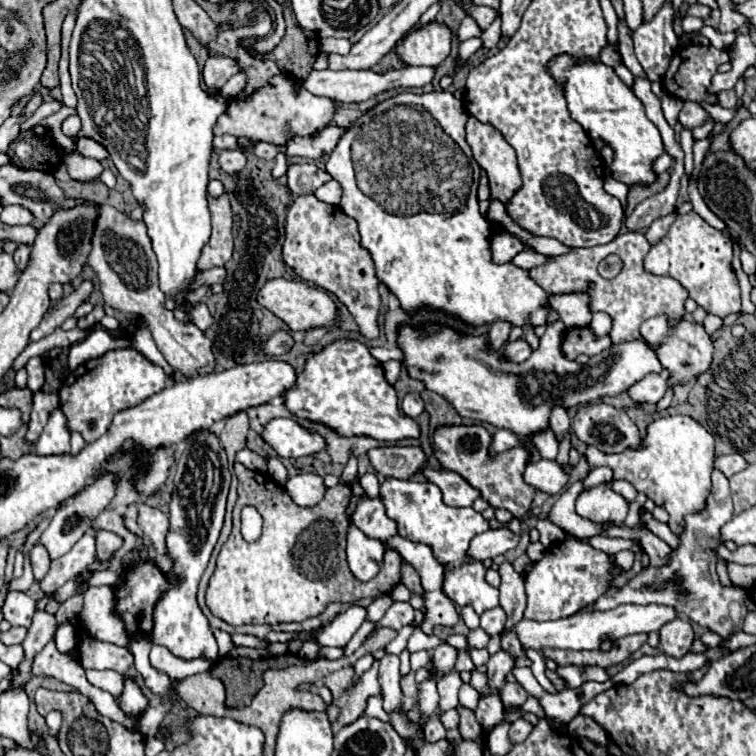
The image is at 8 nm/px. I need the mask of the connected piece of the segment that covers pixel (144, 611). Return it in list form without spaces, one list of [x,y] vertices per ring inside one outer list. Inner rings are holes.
[[[143,564],[131,568],[121,586],[117,588],[117,614],[125,620],[127,632],[131,636],[145,636],[151,632],[153,624],[153,604],[159,600],[161,592],[169,584],[167,576],[159,572],[153,564]]]

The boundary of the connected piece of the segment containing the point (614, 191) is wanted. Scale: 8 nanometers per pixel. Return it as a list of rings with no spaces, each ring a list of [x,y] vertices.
[[[607,176],[607,180],[605,180],[605,192],[611,194],[611,196],[615,196],[617,200],[621,200],[623,208],[627,206],[627,192],[629,192],[629,186],[625,186],[625,184],[617,182],[617,180],[613,180],[611,176]]]

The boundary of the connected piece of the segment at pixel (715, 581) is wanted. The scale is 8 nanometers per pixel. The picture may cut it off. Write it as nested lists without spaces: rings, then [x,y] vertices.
[[[713,470],[711,480],[713,486],[707,496],[705,508],[701,512],[685,516],[683,532],[679,534],[679,546],[669,552],[667,564],[659,568],[647,566],[621,588],[611,586],[595,604],[587,606],[585,610],[611,610],[619,604],[665,604],[675,608],[683,618],[689,618],[717,632],[721,638],[727,638],[729,634],[741,630],[743,618],[747,614],[747,590],[739,586],[723,586],[715,572],[717,548],[721,544],[721,526],[733,518],[731,492],[727,478],[719,470]]]

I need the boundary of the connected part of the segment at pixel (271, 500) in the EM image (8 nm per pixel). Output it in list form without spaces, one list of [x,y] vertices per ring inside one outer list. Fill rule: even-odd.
[[[235,464],[235,474],[239,478],[239,500],[233,510],[233,532],[219,552],[217,568],[205,592],[205,602],[217,618],[225,620],[231,626],[241,626],[241,624],[273,626],[279,622],[303,622],[311,616],[321,614],[329,602],[355,604],[363,598],[377,598],[377,596],[389,594],[393,586],[399,584],[401,556],[395,550],[385,552],[379,574],[369,582],[361,582],[353,576],[353,572],[349,572],[349,564],[345,556],[345,538],[349,530],[347,508],[349,508],[351,488],[347,484],[337,484],[333,488],[327,488],[325,498],[317,506],[301,508],[293,504],[285,488],[277,486],[277,482],[271,476],[247,470],[241,464]],[[245,506],[255,506],[263,518],[263,532],[257,542],[245,542],[241,536],[241,510]]]

